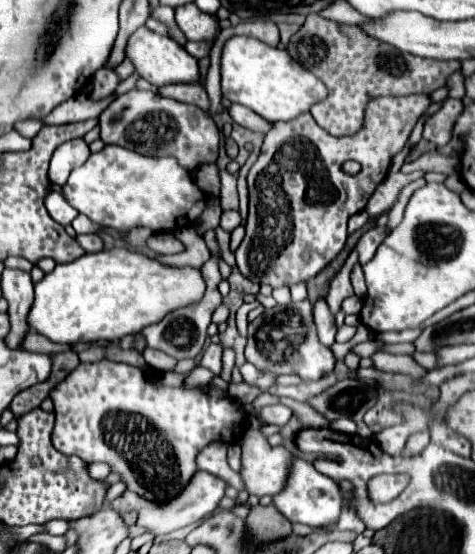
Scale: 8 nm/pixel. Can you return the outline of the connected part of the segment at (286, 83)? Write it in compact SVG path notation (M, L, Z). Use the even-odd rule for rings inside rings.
M232 36L224 42L220 56L220 74L222 94L230 102L248 106L268 122L292 120L326 96L326 86L312 72L306 72L306 68L292 60L286 50L272 48L250 36Z

